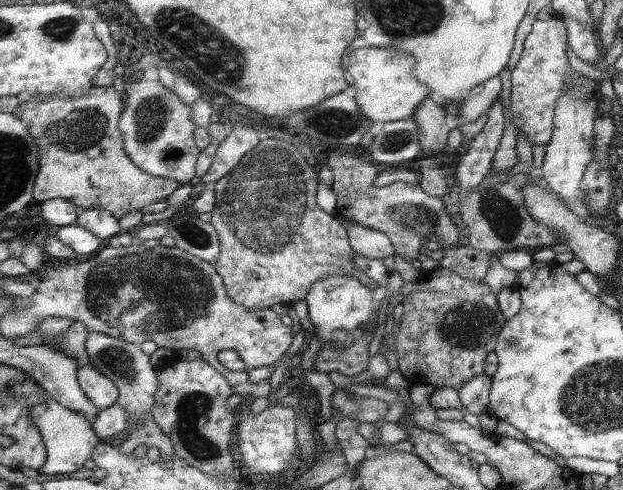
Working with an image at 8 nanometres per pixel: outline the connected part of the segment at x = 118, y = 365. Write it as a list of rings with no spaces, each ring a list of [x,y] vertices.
[[[98,331],[90,332],[90,336],[86,338],[86,349],[90,355],[90,363],[94,363],[94,367],[112,379],[120,389],[118,403],[126,408],[127,414],[131,416],[130,420],[140,424],[143,414],[149,412],[152,415],[151,409],[156,401],[160,380],[158,367],[152,363],[151,354],[146,353],[141,345]]]

